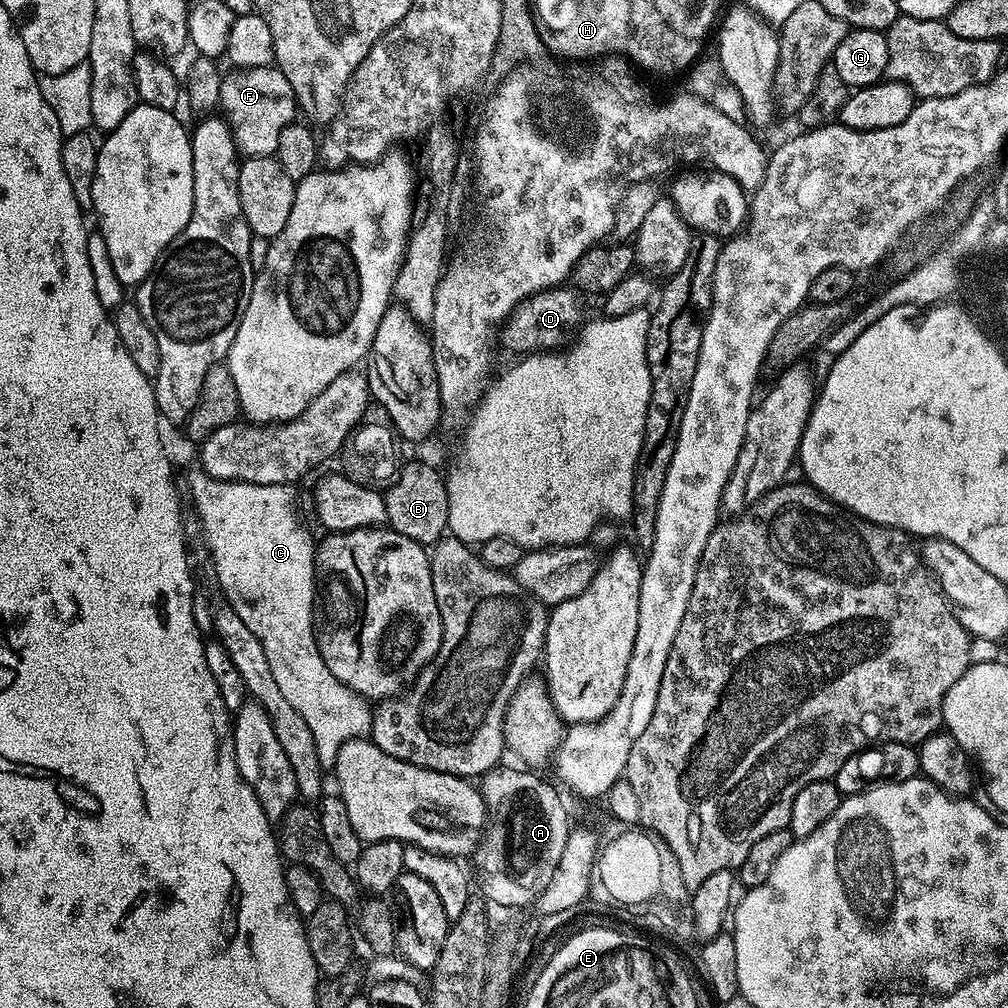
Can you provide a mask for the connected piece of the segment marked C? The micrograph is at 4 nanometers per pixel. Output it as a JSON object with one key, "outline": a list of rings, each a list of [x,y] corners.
{"outline":[[[194,466],[188,472],[188,484],[192,487],[192,500],[196,503],[196,512],[200,515],[200,524],[204,527],[204,536],[208,539],[208,552],[212,555],[212,564],[216,567],[216,580],[220,583],[220,588],[224,591],[223,599],[238,614],[238,618],[242,618],[242,622],[246,622],[246,626],[250,626],[250,631],[254,633],[254,638],[258,638],[262,642],[262,650],[266,650],[266,662],[270,662],[270,670],[274,674],[274,678],[278,681],[278,687],[282,689],[282,695],[290,701],[290,706],[294,706],[294,710],[298,710],[298,714],[302,714],[303,721],[306,726],[310,726],[310,734],[314,736],[314,746],[318,752],[321,769],[328,770],[333,767],[338,758],[339,751],[342,746],[346,746],[351,740],[365,739],[372,731],[372,714],[373,709],[370,707],[369,701],[352,692],[342,682],[338,682],[338,678],[334,678],[334,674],[330,674],[330,670],[326,666],[326,662],[320,653],[320,645],[318,643],[318,635],[312,629],[312,607],[317,607],[318,592],[316,596],[316,570],[318,571],[317,549],[312,546],[312,540],[304,533],[300,526],[299,520],[296,518],[296,512],[292,509],[292,492],[293,489],[289,485],[254,485],[247,484],[246,481],[222,481],[210,477],[203,471],[200,466]]]}

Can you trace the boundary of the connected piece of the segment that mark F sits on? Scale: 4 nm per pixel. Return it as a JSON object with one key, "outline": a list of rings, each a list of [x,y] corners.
{"outline":[[[275,66],[227,73],[222,82],[218,108],[230,126],[237,149],[245,157],[275,156],[282,130],[286,130],[286,126],[298,116],[294,90],[290,82],[286,82],[286,74],[282,74]]]}

